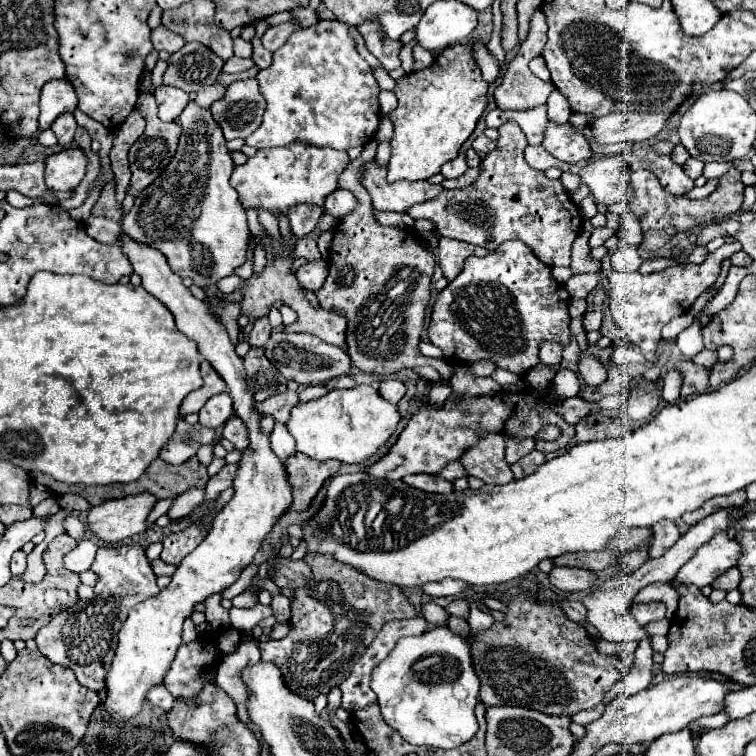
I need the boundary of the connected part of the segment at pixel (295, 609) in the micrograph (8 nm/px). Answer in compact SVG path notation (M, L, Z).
M311 552L303 560L311 566L311 582L305 588L293 590L289 634L281 640L263 642L259 648L261 660L279 664L293 692L313 700L347 678L351 664L365 652L387 620L413 618L417 610L399 588L375 582L333 556Z

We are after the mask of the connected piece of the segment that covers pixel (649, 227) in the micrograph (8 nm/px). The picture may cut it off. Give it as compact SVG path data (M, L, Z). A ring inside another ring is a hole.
M733 166L721 176L717 190L703 200L689 200L685 196L671 196L671 194L665 194L663 190L653 192L655 198L643 198L643 204L641 206L637 204L637 208L633 208L633 212L641 218L641 226L643 226L643 242L639 246L645 248L647 252L657 252L679 232L687 232L695 226L721 222L721 220L729 218L731 214L737 214L743 204L743 188L745 188L745 184L741 182L741 172Z

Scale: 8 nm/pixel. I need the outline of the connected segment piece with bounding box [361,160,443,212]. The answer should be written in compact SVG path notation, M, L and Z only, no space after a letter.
M375 160L361 168L361 184L369 192L373 208L381 212L405 212L409 206L431 200L443 190L441 184L429 184L427 180L387 182L385 174L387 168L379 166Z

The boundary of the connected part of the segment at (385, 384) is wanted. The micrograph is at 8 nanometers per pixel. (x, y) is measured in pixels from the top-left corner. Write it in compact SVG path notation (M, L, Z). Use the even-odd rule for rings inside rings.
M385 378L385 380L381 380L379 394L381 394L385 400L389 400L391 404L397 404L397 402L405 396L405 392L407 392L407 388L405 388L405 384L403 384L401 380L395 380L395 378Z

